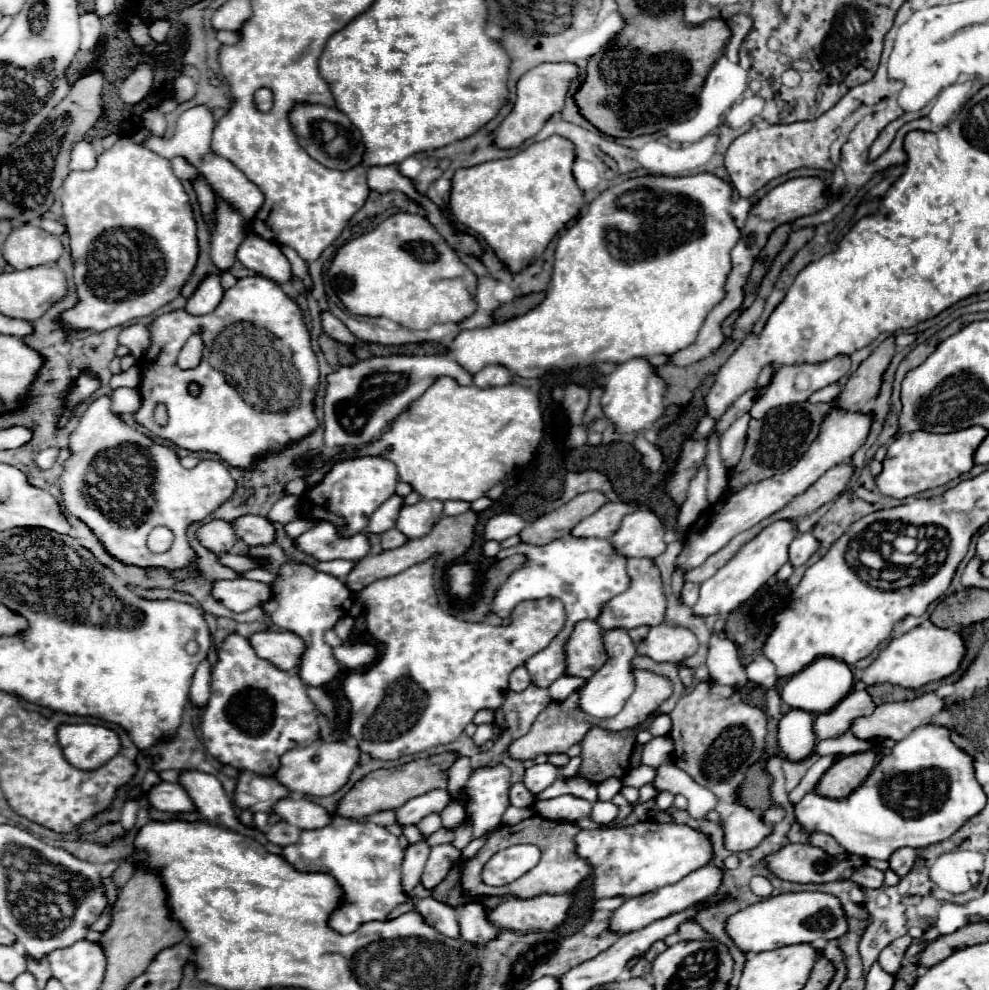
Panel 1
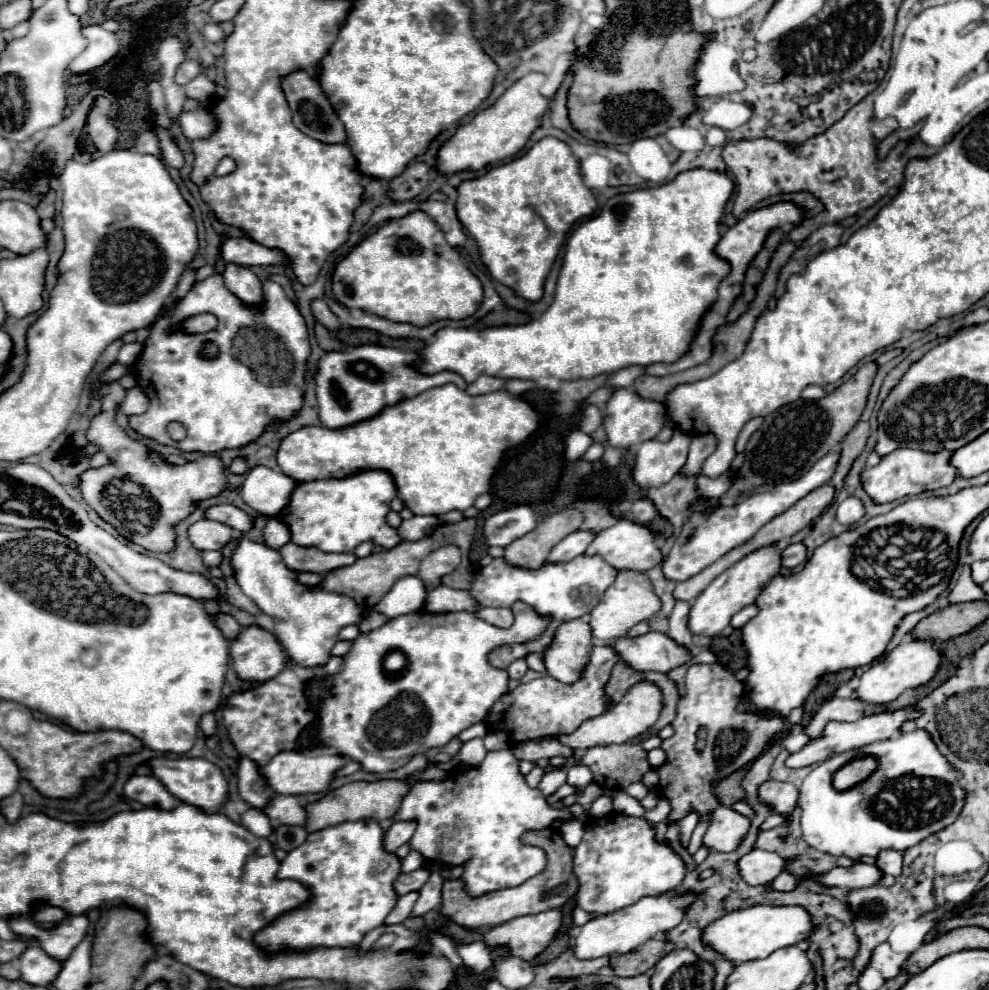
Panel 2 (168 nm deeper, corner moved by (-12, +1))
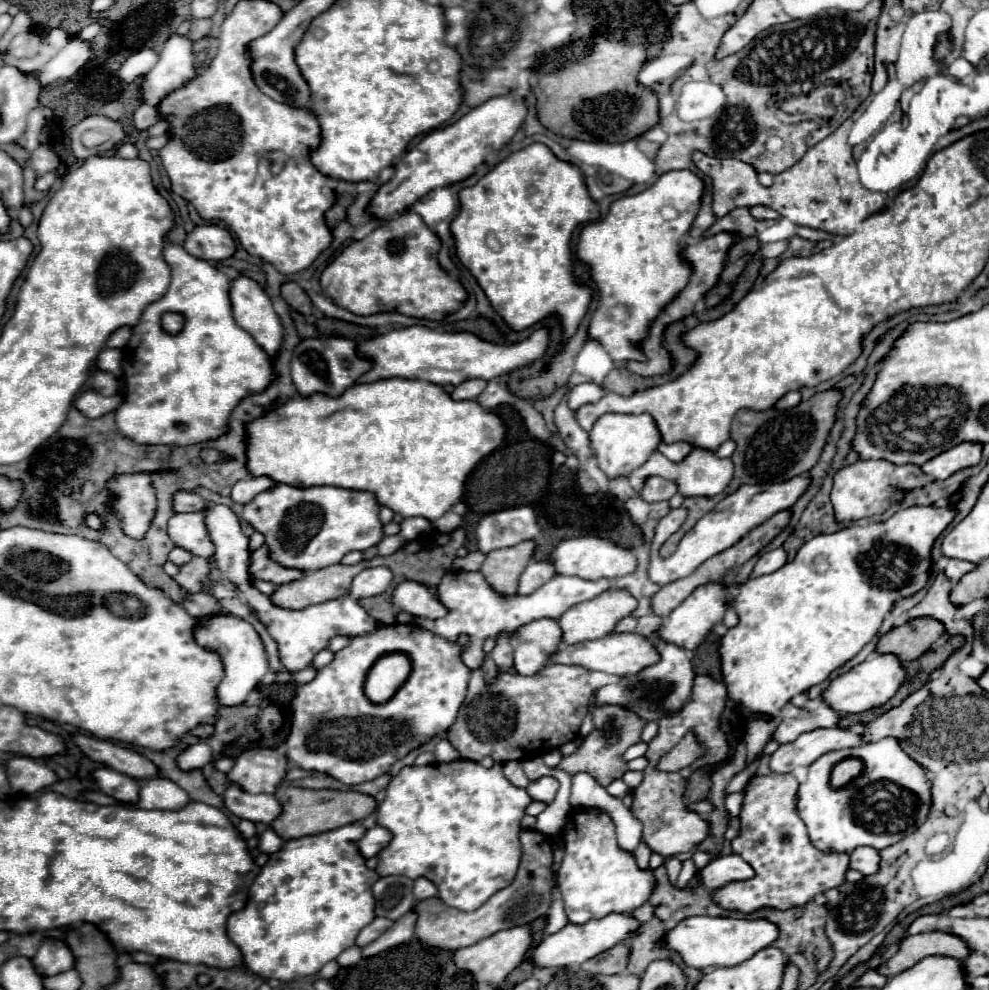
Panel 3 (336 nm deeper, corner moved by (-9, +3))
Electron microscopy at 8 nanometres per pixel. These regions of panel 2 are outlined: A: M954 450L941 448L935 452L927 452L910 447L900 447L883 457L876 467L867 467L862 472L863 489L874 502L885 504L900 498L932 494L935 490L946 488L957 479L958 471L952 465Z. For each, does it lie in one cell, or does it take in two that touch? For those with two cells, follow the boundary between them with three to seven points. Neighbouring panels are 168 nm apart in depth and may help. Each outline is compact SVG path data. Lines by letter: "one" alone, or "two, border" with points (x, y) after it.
A: one

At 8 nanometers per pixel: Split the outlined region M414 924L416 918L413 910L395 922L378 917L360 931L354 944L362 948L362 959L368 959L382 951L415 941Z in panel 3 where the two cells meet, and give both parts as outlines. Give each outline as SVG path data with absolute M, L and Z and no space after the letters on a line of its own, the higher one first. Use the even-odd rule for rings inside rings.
M411 910L397 919L378 939L363 947L361 950L362 959L368 959L382 951L415 941L414 924L416 924L416 918L414 911Z
M381 917L373 919L373 921L371 921L369 925L366 925L366 927L363 928L363 930L361 930L357 935L354 943L355 946L363 948L366 945L369 945L369 943L372 943L372 941L378 939L384 931L387 931L387 929L389 929L393 923L394 922L390 919Z

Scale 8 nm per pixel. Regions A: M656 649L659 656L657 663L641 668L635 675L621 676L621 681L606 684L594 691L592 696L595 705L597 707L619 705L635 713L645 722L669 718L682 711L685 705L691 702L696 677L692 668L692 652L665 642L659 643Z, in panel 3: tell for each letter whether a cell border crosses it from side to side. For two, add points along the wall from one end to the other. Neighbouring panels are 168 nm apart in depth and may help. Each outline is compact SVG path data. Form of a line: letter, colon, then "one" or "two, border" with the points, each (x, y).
A: one

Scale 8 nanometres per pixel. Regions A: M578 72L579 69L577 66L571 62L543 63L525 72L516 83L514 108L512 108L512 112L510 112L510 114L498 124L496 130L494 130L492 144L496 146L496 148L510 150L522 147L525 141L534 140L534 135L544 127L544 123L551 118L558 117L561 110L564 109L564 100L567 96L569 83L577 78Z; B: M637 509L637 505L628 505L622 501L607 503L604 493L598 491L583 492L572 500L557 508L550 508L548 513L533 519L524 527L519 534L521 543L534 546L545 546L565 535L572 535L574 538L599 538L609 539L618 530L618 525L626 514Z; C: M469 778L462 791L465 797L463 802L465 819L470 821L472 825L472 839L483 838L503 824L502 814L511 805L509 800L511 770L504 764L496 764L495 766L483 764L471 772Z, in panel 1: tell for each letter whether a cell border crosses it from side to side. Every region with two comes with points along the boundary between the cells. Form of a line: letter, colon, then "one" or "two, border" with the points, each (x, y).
A: one
B: two, border (606, 503), (584, 517), (569, 532), (570, 534)
C: one

